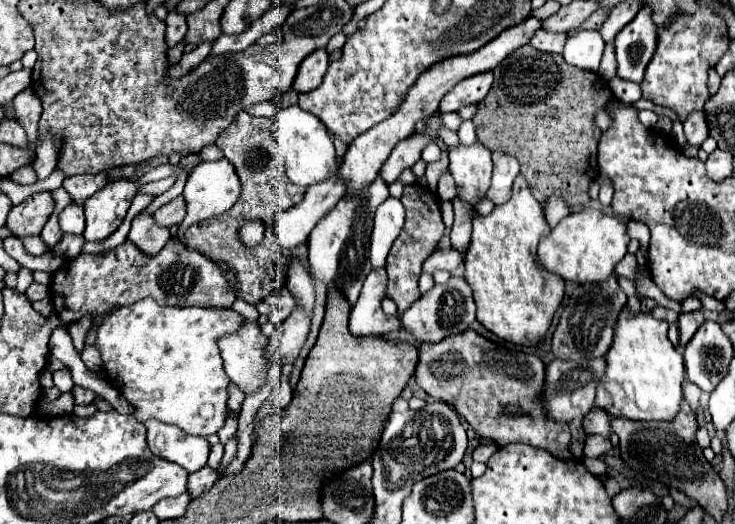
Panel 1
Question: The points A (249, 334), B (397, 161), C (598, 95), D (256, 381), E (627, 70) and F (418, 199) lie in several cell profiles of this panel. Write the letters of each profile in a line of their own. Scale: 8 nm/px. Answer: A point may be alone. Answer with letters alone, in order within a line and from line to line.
A D
B
C
E
F

